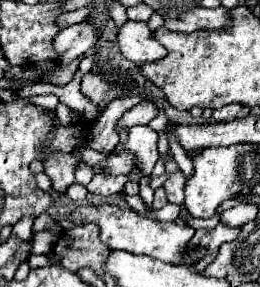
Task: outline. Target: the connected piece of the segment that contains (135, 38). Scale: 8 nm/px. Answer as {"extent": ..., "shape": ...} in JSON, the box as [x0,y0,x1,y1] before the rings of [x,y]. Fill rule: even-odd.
{"extent":[119,21,167,65],"shape":[[[127,21],[119,29],[119,47],[121,53],[137,65],[153,63],[167,55],[167,49],[159,45],[159,41],[149,31],[147,23],[141,21]]]}

